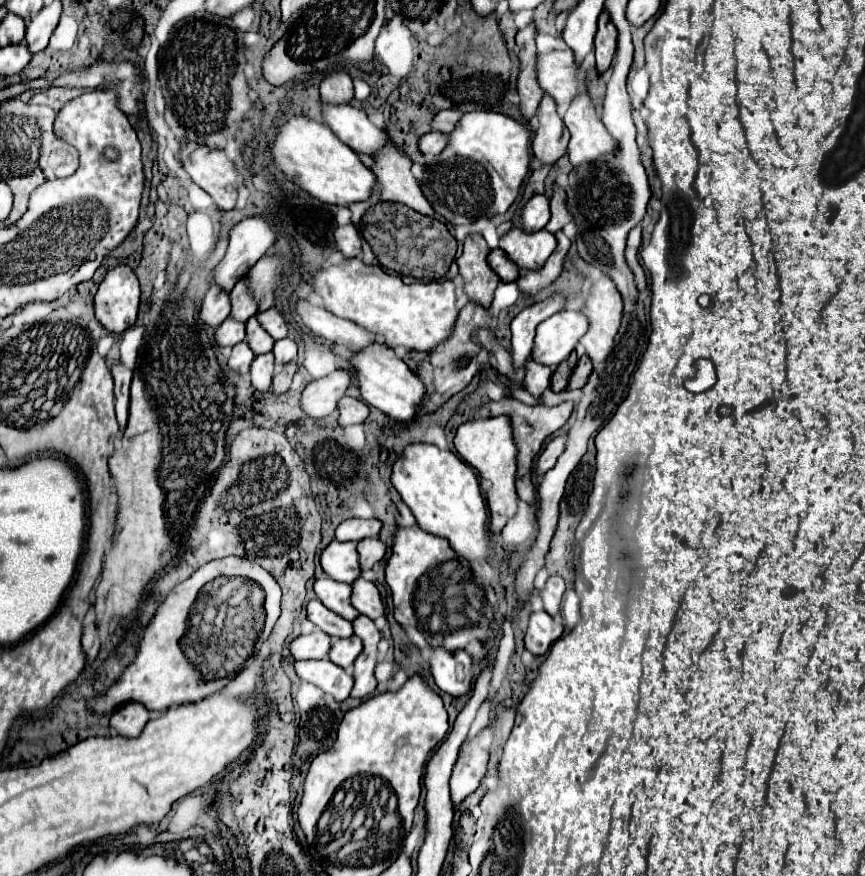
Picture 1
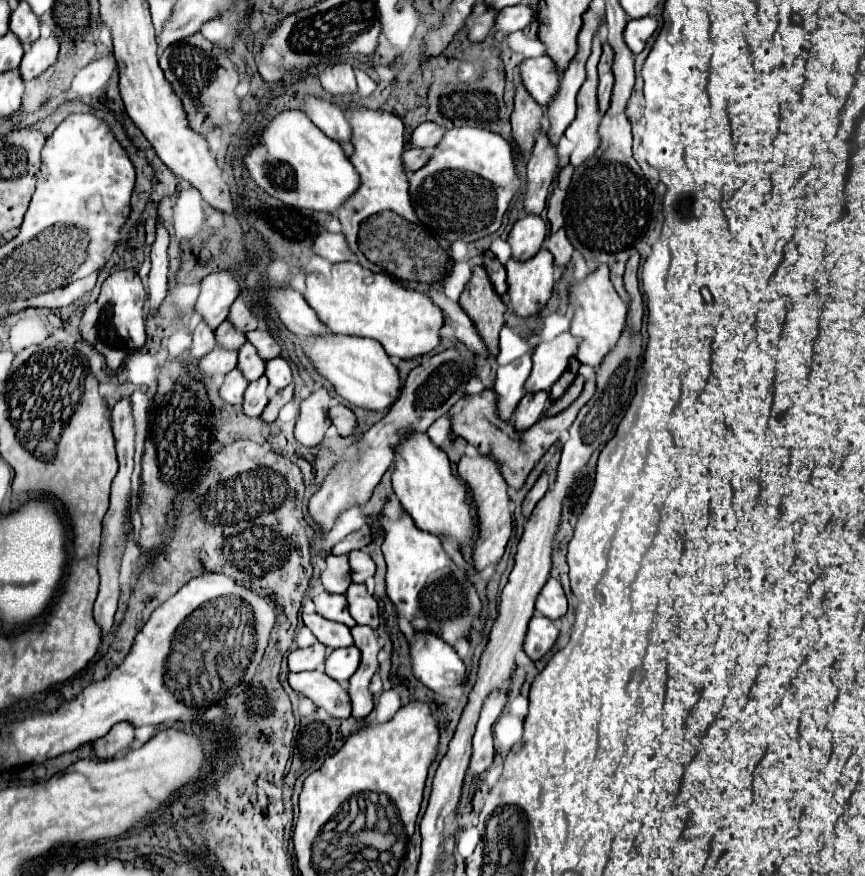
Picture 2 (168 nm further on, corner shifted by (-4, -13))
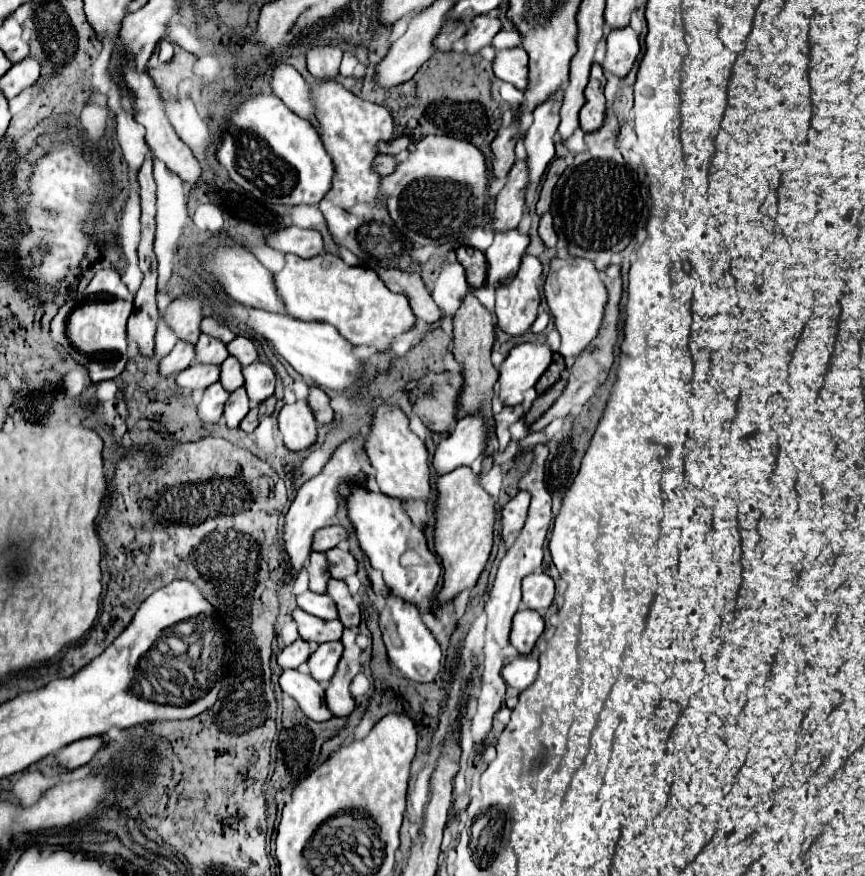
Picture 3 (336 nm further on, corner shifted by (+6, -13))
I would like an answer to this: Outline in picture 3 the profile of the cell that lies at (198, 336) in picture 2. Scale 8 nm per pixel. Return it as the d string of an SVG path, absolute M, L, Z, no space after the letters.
M178 341L176 347L160 361L160 375L176 375L178 371L186 369L196 357L194 345L188 341Z

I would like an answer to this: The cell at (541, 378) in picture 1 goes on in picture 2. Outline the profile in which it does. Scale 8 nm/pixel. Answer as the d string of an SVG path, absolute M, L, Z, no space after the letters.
M544 391L522 397L522 401L518 403L516 413L514 413L514 429L516 429L518 433L520 433L520 431L526 431L528 427L532 427L532 425L542 417L546 399L548 399L548 395L546 395Z

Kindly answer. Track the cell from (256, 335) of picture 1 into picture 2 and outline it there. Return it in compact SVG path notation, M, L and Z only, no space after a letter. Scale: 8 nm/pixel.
M244 343L238 351L238 367L242 371L242 375L252 383L256 379L260 379L264 375L264 365L266 361L262 361L256 353L256 349L250 343Z

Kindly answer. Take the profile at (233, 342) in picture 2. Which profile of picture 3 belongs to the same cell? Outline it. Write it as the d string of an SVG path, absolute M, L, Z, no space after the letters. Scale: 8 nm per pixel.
M200 335L198 343L196 343L196 361L200 363L214 363L214 365L222 365L224 359L228 357L226 345L210 335Z

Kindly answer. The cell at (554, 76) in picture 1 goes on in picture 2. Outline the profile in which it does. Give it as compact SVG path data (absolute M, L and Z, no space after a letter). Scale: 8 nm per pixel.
M548 55L530 57L520 63L520 77L526 91L546 107L560 85L560 73Z

